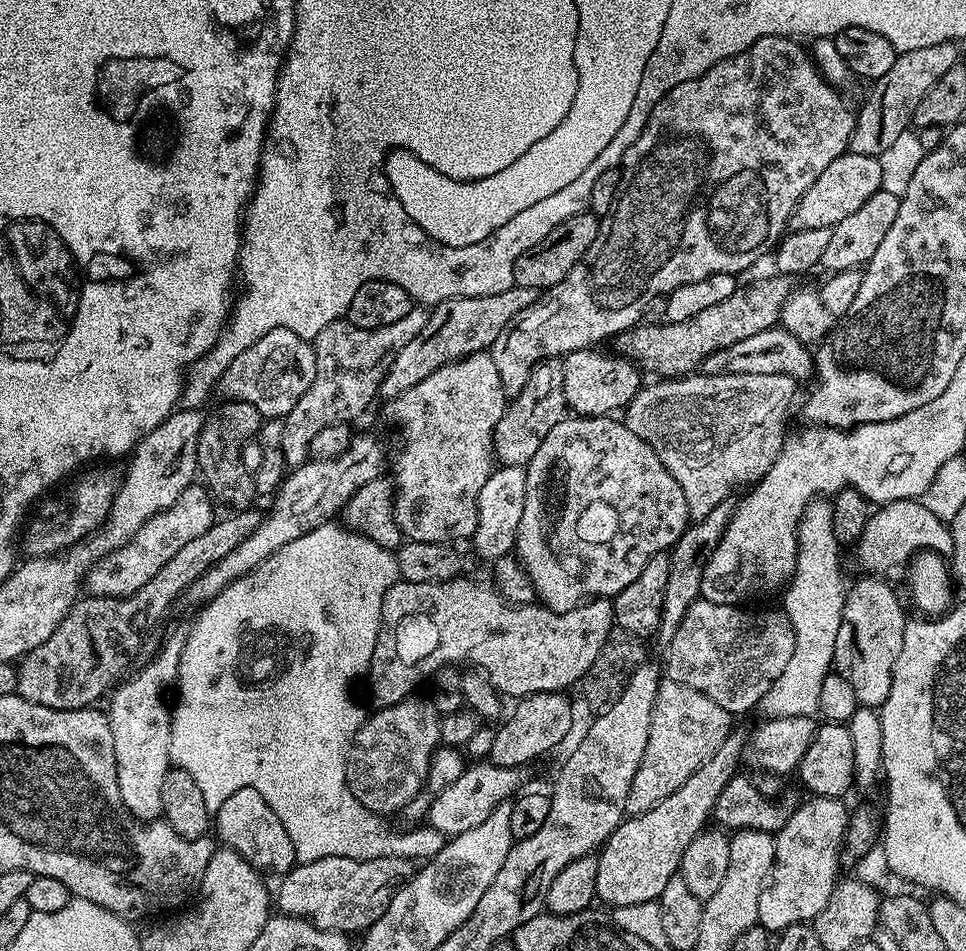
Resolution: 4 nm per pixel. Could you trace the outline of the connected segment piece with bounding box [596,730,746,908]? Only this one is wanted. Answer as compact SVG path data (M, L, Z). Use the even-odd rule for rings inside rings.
M737 730L729 731L728 737L726 737L726 739L724 739L724 741L720 743L720 745L718 746L718 750L714 750L714 754L710 757L710 759L706 761L706 763L703 764L702 766L698 766L698 770L694 770L694 774L690 774L690 778L686 778L686 782L682 782L682 786L678 789L678 791L676 791L674 794L670 794L666 798L662 798L662 802L658 802L658 806L654 806L650 810L646 810L645 812L643 812L643 814L641 814L641 816L628 816L625 820L623 820L623 822L621 822L617 826L617 828L614 830L614 834L610 834L610 838L606 841L606 843L604 843L604 845L602 845L602 847L599 849L598 855L596 856L596 861L598 862L598 882L596 883L596 896L598 897L599 903L601 900L602 903L608 904L607 906L611 906L612 908L621 908L622 906L634 906L638 902L650 902L651 900L659 901L660 895L662 894L662 890L666 890L666 882L670 882L670 878L672 876L677 875L677 873L679 873L680 871L680 863L682 862L682 854L686 854L686 846L690 846L690 842L694 842L694 838L696 837L696 835L698 835L698 833L705 831L707 824L704 824L704 823L706 823L707 820L709 822L713 819L715 803L718 802L719 794L722 792L722 790L725 789L726 784L730 782L732 777L737 775L737 773L741 771L740 760L742 764L742 757L744 756L744 745L746 743L746 736L745 736L745 733L742 734L736 731Z

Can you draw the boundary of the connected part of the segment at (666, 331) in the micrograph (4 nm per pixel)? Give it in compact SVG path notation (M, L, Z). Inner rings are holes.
M772 274L769 280L760 280L757 284L737 286L730 298L702 310L698 318L686 322L669 324L648 324L641 322L635 328L627 328L615 337L619 355L627 356L637 368L645 373L653 372L656 378L679 378L692 374L703 365L704 360L714 350L734 346L742 338L750 338L761 330L777 327L780 312L790 299L789 281L779 274ZM648 371L648 372L647 372Z

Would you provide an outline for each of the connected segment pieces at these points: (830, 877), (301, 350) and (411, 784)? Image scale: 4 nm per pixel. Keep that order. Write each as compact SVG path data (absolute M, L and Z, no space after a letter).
M812 796L801 808L791 809L788 821L775 833L776 857L772 874L762 898L758 898L759 927L779 934L795 924L815 920L822 906L830 902L830 894L842 871L840 850L850 819L844 802L835 796Z
M275 328L270 330L270 334L258 338L258 342L254 342L254 346L242 350L242 354L238 354L238 358L234 358L234 362L230 362L230 366L218 381L218 388L219 391L225 392L225 397L245 400L253 404L259 410L261 417L283 418L288 415L290 410L294 410L298 398L302 398L302 394L306 394L306 390L310 390L310 382L314 382L315 369L315 347L290 330Z
M420 694L407 696L389 708L373 711L356 731L352 739L352 747L348 750L348 765L346 766L346 782L354 794L357 804L363 806L365 812L375 812L387 818L391 812L399 813L415 796L425 791L428 782L428 771L432 756L441 747L440 721L441 713L437 712L431 699L420 697Z

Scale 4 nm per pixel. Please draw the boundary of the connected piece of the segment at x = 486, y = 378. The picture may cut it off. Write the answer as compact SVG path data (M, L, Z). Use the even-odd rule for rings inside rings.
M491 351L474 352L465 356L462 360L456 360L453 364L442 366L434 370L434 374L418 382L416 386L410 387L400 396L396 396L387 401L388 416L392 420L400 423L400 453L396 456L396 476L394 475L395 485L395 516L397 526L401 533L408 540L418 542L434 542L435 544L456 542L463 538L471 538L474 530L478 526L478 494L482 494L482 486L486 486L486 478L494 471L494 453L492 451L492 431L502 418L506 407L506 393L502 386L502 378L498 378L498 366L494 366L494 358Z

